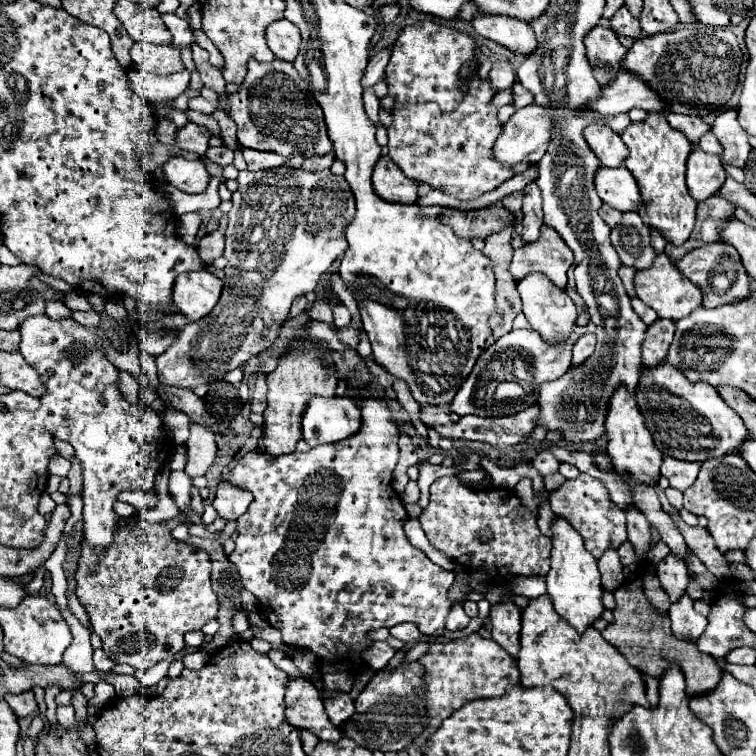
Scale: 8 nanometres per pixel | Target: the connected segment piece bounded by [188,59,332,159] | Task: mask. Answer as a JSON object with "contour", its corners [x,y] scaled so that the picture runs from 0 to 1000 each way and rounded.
{"contour":[[[333,78],[328,83],[328,99],[320,110],[320,118],[302,128],[302,142],[294,136],[278,136],[265,126],[251,128],[249,142],[267,149],[280,149],[286,144],[302,147],[315,165],[315,187],[328,197],[368,202],[378,210],[386,210],[389,205],[423,208],[439,200],[439,187],[434,184],[429,152],[418,131],[413,131],[407,112],[402,104],[397,104],[389,86],[370,78],[360,83],[344,83]]]}

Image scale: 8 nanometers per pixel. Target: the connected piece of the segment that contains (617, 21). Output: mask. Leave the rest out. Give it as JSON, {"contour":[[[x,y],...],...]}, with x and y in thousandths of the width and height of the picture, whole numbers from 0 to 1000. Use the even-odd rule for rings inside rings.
{"contour":[[[823,7],[815,15],[815,20],[807,25],[807,33],[810,33],[815,46],[831,46],[831,49],[839,49],[839,52],[844,52],[849,46],[844,25],[831,15],[828,7]]]}

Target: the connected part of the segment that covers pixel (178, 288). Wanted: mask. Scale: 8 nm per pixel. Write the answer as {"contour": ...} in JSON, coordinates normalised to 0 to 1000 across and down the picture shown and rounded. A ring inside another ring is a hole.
{"contour":[[[272,356],[243,361],[230,374],[230,403],[251,422],[262,425],[272,419],[288,401],[294,372]]]}

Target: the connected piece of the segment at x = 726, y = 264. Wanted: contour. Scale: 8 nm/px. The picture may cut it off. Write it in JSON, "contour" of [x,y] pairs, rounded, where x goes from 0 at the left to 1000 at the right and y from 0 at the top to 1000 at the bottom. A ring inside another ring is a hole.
{"contour":[[[931,321],[931,327],[923,327],[921,332],[910,332],[910,337],[905,337],[905,343],[894,345],[892,348],[918,377],[923,377],[931,388],[931,406],[942,409],[942,406],[950,406],[950,403],[958,403],[958,401],[966,401],[971,398],[974,393],[987,393],[992,388],[992,366],[989,361],[984,358],[984,351],[979,348],[979,340],[974,337],[974,329],[971,327],[963,327],[960,321]],[[944,364],[960,364],[963,369],[971,369],[968,374],[963,374],[960,382],[947,382],[944,374],[950,374],[952,369],[942,369]]]}

